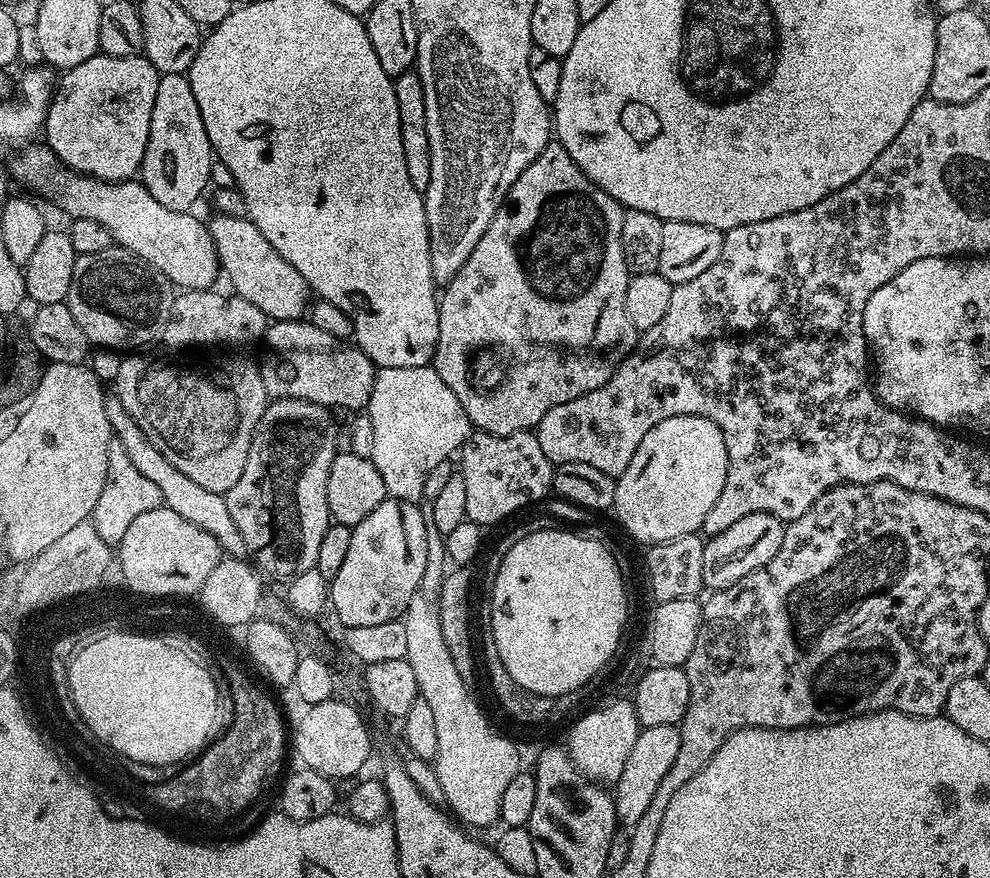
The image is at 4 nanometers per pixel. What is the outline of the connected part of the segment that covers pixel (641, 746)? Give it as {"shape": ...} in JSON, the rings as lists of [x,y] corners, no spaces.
{"shape":[[[667,724],[666,726],[650,726],[641,728],[638,739],[635,740],[629,756],[626,758],[626,766],[614,785],[612,792],[612,805],[616,811],[615,819],[621,820],[625,829],[631,830],[637,824],[642,814],[646,814],[658,785],[662,778],[674,766],[674,758],[680,749],[680,729],[677,725]]]}

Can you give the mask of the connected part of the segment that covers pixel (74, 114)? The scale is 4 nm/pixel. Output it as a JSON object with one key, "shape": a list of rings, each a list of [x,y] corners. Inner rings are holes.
{"shape":[[[97,54],[86,58],[79,66],[67,69],[59,77],[54,88],[52,103],[44,119],[42,129],[46,147],[53,152],[60,163],[81,172],[84,176],[93,176],[99,180],[131,180],[140,171],[144,157],[144,147],[148,141],[148,123],[154,110],[154,94],[160,81],[161,73],[148,60],[148,57],[127,56],[114,58]]]}

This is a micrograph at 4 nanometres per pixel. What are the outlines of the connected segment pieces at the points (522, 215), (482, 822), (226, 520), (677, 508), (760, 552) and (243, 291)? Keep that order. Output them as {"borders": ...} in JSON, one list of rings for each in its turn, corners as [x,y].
{"borders":[[[[549,142],[542,150],[542,154],[538,154],[538,158],[534,158],[534,162],[530,162],[530,166],[526,166],[526,170],[522,170],[522,174],[518,174],[518,178],[514,182],[514,186],[510,186],[504,203],[500,205],[500,209],[494,214],[494,218],[490,222],[490,226],[486,226],[486,232],[482,234],[482,238],[478,238],[478,244],[474,246],[474,250],[460,270],[454,274],[454,278],[443,285],[442,291],[438,296],[438,342],[436,343],[436,354],[434,357],[434,367],[442,381],[450,386],[450,390],[454,392],[456,398],[462,404],[462,409],[469,416],[469,422],[473,429],[489,432],[495,436],[509,436],[515,432],[526,432],[535,429],[537,424],[542,422],[542,418],[546,418],[546,410],[554,410],[554,406],[562,406],[562,402],[570,402],[570,398],[582,398],[582,394],[590,394],[590,390],[598,390],[598,386],[602,386],[612,377],[617,364],[629,356],[632,349],[636,347],[638,333],[634,326],[630,326],[630,318],[626,318],[626,286],[630,279],[630,273],[626,266],[626,258],[622,252],[622,218],[625,214],[625,207],[619,204],[614,198],[610,198],[610,194],[606,194],[606,190],[602,190],[599,186],[586,175],[578,166],[578,162],[574,162],[574,158],[570,158],[570,154],[566,154],[564,147],[558,142]]],[[[431,526],[426,530],[426,550],[426,570],[422,570],[418,590],[414,590],[402,613],[406,626],[406,658],[414,670],[414,678],[418,678],[420,696],[429,704],[430,710],[434,710],[438,733],[434,767],[445,791],[447,807],[457,821],[484,828],[499,821],[502,793],[510,778],[522,770],[522,752],[505,744],[506,740],[485,716],[480,702],[472,696],[454,667],[454,658],[450,658],[450,650],[446,650],[446,638],[442,638],[442,617],[438,614],[445,595],[444,537]]],[[[105,395],[104,405],[114,439],[122,442],[122,447],[130,457],[130,462],[134,462],[134,467],[149,482],[154,482],[154,486],[158,486],[158,494],[162,494],[164,499],[163,507],[174,510],[174,514],[186,518],[186,522],[194,522],[194,526],[206,530],[206,534],[210,534],[218,542],[221,553],[243,557],[246,549],[242,542],[242,534],[238,534],[238,526],[234,526],[234,518],[230,518],[230,510],[226,507],[223,495],[198,486],[198,482],[186,478],[186,474],[182,474],[182,470],[178,470],[178,466],[169,462],[158,450],[158,446],[154,446],[154,442],[150,442],[150,438],[146,438],[146,434],[142,434],[138,422],[134,422],[134,418],[130,418],[130,410],[126,410],[126,406],[122,406],[119,396]]],[[[701,416],[666,418],[642,438],[630,466],[615,477],[614,513],[621,526],[644,546],[699,533],[706,514],[722,494],[727,465],[726,442],[714,422]]],[[[759,512],[746,514],[746,518],[734,522],[734,526],[722,530],[722,534],[707,537],[704,545],[704,588],[729,588],[746,578],[746,574],[766,566],[766,562],[778,554],[778,546],[782,546],[785,527],[785,521]]],[[[216,214],[213,217],[213,220],[207,221],[208,233],[218,254],[223,279],[226,278],[232,283],[231,291],[235,295],[246,298],[246,302],[252,303],[253,306],[258,306],[258,310],[262,310],[262,314],[268,317],[269,321],[305,319],[310,308],[310,289],[306,278],[302,278],[302,274],[298,274],[298,270],[294,270],[294,266],[290,266],[290,262],[286,262],[286,258],[282,258],[282,254],[278,254],[278,250],[274,250],[270,242],[266,242],[262,230],[258,230],[258,226],[254,226],[254,222],[249,220],[247,215]]]]}

